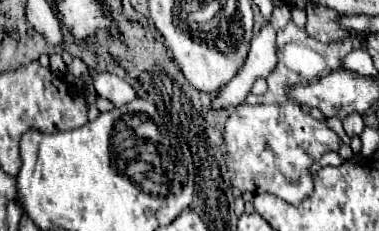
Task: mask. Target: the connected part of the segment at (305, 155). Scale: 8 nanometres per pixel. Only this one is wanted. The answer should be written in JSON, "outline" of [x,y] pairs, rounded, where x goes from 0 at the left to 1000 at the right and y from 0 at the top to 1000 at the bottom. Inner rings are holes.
{"outline":[[[778,442],[752,450],[631,450],[594,537],[599,727],[609,797],[636,831],[710,831],[752,874],[789,892],[826,840],[821,719],[868,649],[894,649],[894,589],[863,528],[831,519]]]}

